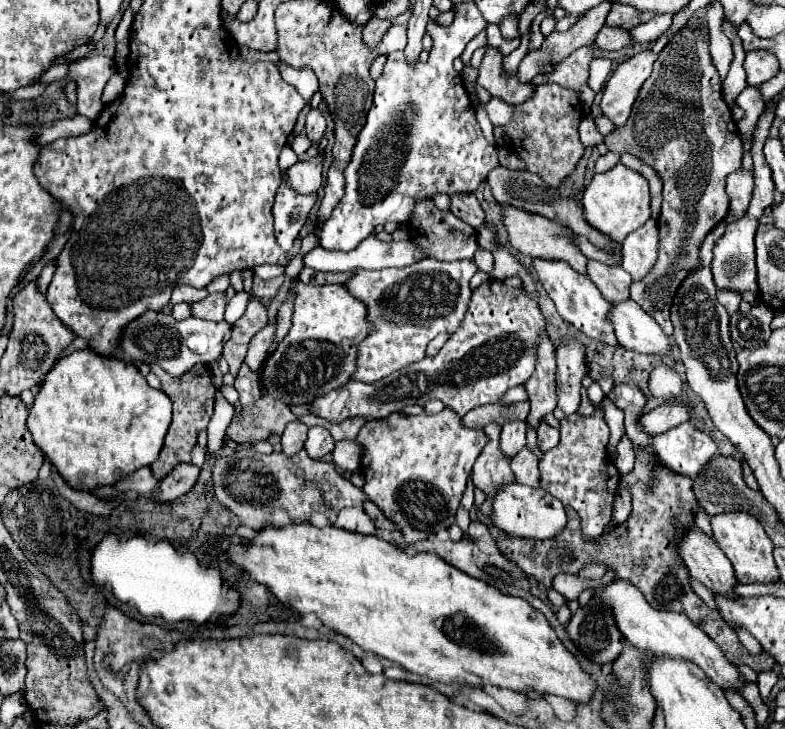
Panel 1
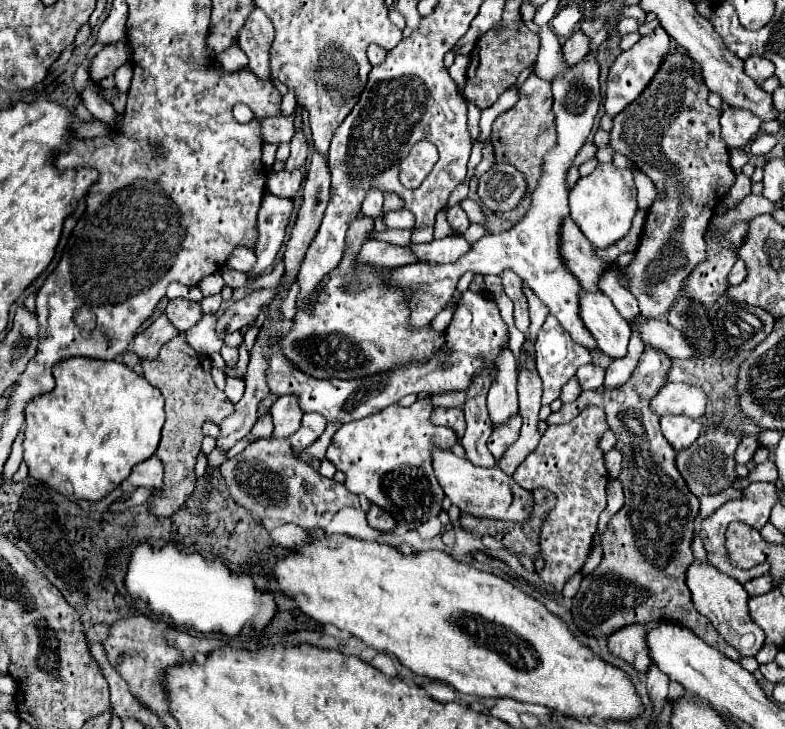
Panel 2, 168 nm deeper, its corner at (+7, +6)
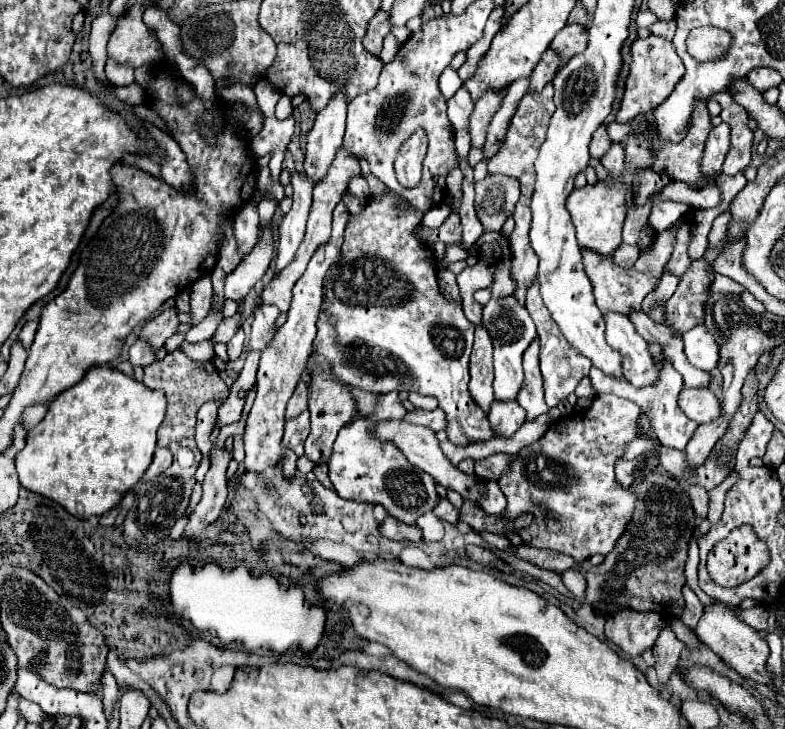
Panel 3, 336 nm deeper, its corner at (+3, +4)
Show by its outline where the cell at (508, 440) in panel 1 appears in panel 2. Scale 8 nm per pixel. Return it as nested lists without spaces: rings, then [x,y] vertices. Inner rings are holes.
[[[509,345],[501,347],[497,357],[497,377],[487,393],[487,407],[493,425],[507,421],[509,415],[517,413],[517,359],[511,353]]]

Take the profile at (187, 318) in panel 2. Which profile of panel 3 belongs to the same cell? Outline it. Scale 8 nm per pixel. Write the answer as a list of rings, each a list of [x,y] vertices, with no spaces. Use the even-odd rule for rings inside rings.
[[[167,307],[163,309],[157,317],[149,319],[145,327],[141,329],[141,339],[149,341],[151,347],[157,351],[171,335],[177,333],[179,319],[177,319],[177,307]]]

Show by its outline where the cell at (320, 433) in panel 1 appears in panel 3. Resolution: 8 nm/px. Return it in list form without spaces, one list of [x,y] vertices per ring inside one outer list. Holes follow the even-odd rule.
[[[303,411],[299,417],[285,421],[283,447],[293,449],[299,457],[303,455],[303,443],[309,435],[309,411]]]

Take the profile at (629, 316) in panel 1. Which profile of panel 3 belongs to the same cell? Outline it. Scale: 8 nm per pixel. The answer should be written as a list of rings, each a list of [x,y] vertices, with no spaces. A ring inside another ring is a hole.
[[[699,323],[691,331],[683,333],[683,343],[685,343],[687,361],[693,367],[703,369],[703,371],[711,371],[713,367],[717,367],[719,347],[717,347],[715,339],[707,333],[703,323]]]

